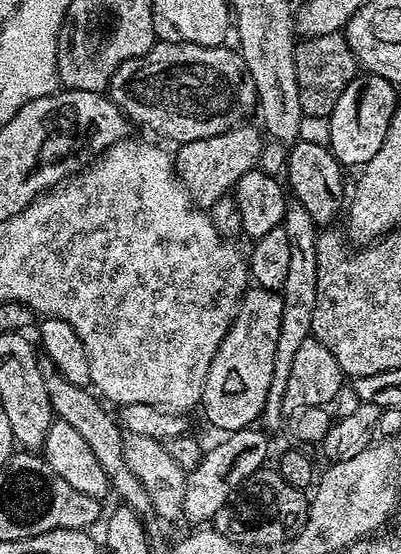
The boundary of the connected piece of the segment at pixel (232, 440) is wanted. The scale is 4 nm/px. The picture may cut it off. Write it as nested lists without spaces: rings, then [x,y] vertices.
[[[248,428],[245,430],[236,430],[228,433],[227,438],[220,446],[215,446],[212,450],[208,449],[204,453],[200,463],[195,468],[187,471],[187,483],[185,484],[185,504],[183,505],[182,517],[188,518],[191,524],[207,524],[215,517],[215,513],[221,507],[228,505],[232,501],[233,495],[243,485],[243,481],[251,474],[264,469],[267,458],[267,438],[268,435],[259,428]]]

